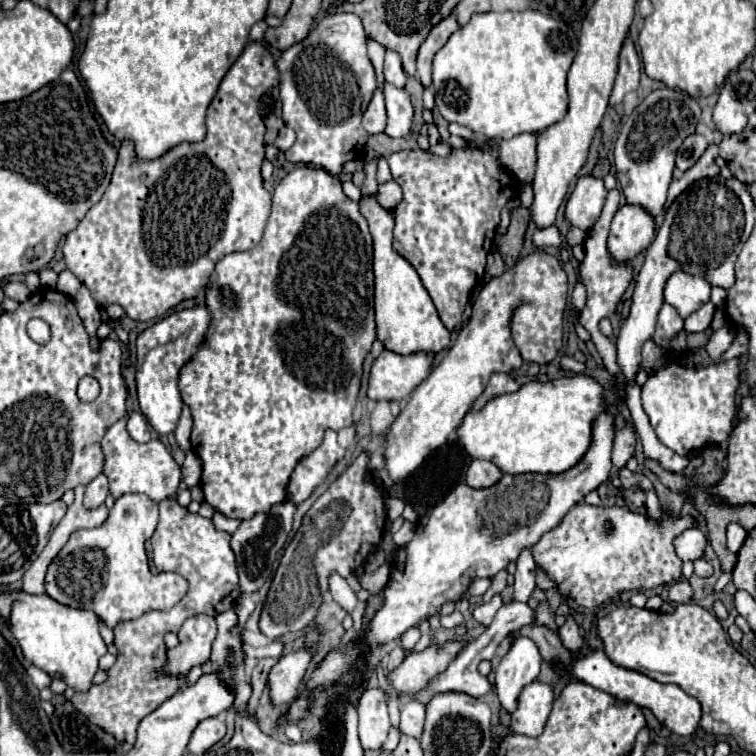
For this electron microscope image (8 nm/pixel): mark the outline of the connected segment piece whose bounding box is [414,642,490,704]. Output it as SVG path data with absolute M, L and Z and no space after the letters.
M472 642L468 644L466 652L462 652L444 672L430 678L416 694L414 700L420 704L428 704L434 694L444 692L464 692L468 696L480 698L490 690L490 684L486 676L478 674L476 664L476 652L472 652Z

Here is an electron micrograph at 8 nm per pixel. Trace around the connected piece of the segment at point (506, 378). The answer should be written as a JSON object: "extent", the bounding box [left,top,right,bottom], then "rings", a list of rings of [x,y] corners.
{"extent":[472,372,520,408],"rings":[[[494,372],[484,388],[484,392],[480,394],[480,398],[472,404],[472,408],[482,408],[492,396],[500,396],[500,394],[508,394],[508,392],[516,392],[516,388],[520,388],[514,378],[510,374],[504,374],[504,372]]]}

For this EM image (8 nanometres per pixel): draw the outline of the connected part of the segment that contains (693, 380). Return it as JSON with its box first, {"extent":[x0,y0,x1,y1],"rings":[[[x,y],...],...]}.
{"extent":[642,358,738,456],"rings":[[[736,358],[702,370],[672,362],[652,374],[642,388],[642,406],[658,440],[680,456],[686,456],[690,450],[700,450],[704,444],[722,444],[728,440],[736,414],[734,394],[738,388],[738,374]]]}

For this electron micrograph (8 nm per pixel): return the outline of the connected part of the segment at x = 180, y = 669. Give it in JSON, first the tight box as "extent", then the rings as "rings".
{"extent":[158,616,216,678],"rings":[[[192,616],[188,618],[178,632],[178,646],[168,648],[166,664],[158,674],[168,674],[174,678],[186,678],[194,666],[202,666],[216,638],[216,620],[212,616]]]}

